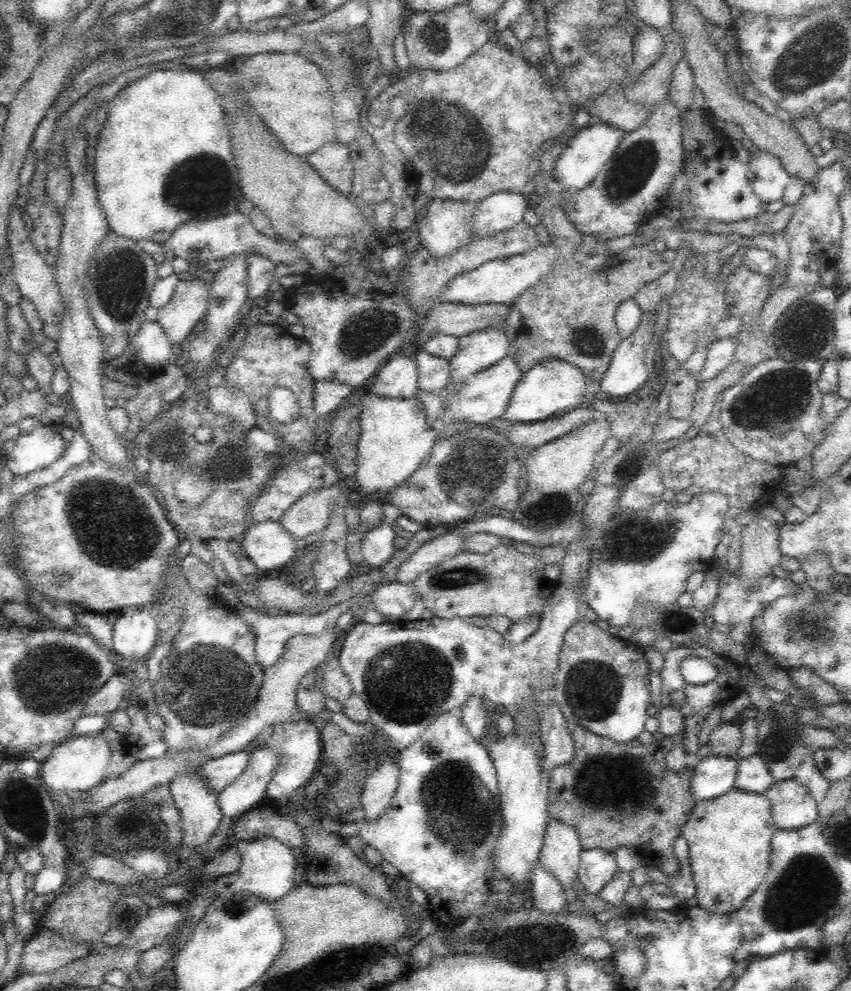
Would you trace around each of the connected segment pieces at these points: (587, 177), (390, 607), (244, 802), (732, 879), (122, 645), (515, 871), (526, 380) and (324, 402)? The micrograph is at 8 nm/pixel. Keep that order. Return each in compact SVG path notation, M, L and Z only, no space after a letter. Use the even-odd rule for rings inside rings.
M595 120L580 128L563 149L552 170L553 176L557 178L564 191L580 191L590 184L619 147L625 134L624 130Z
M383 582L370 594L372 606L382 616L401 618L410 612L415 604L414 589L412 585L395 582Z
M254 748L249 753L244 772L218 794L218 807L223 816L231 819L244 814L266 795L266 786L278 766L278 751L270 748Z
M736 788L718 798L696 803L681 830L687 840L696 885L692 904L712 913L731 913L762 884L769 869L771 840L777 829L771 808L765 793L749 793Z
M142 608L133 616L119 615L114 622L110 649L128 662L144 662L156 646L158 635L156 619Z
M516 732L509 738L499 737L487 746L497 774L500 795L502 828L492 852L490 876L505 878L512 884L529 880L539 864L539 854L544 842L545 828L550 821L548 814L549 775L544 774L536 747Z
M546 359L534 364L528 372L523 373L512 392L508 406L502 418L510 422L530 422L552 417L560 410L570 410L586 404L591 393L586 391L585 374L580 367L565 360Z
M317 380L314 386L314 411L324 419L352 394L352 387L334 380Z

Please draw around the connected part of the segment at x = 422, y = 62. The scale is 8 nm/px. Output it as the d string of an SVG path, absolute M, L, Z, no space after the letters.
M469 2L458 4L450 10L442 12L417 12L407 15L407 21L403 25L405 48L408 58L411 60L412 69L420 71L446 72L464 64L465 60L477 50L489 42L490 24L479 20L470 9Z

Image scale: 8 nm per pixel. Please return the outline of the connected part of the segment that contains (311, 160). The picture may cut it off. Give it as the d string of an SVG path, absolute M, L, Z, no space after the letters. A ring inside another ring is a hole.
M334 139L304 158L328 185L348 197L352 190L353 179L350 147Z

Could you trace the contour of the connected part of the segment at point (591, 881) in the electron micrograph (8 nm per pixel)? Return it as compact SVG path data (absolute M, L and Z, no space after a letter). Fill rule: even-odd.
M600 848L583 850L577 880L587 893L598 894L617 871L613 852Z

